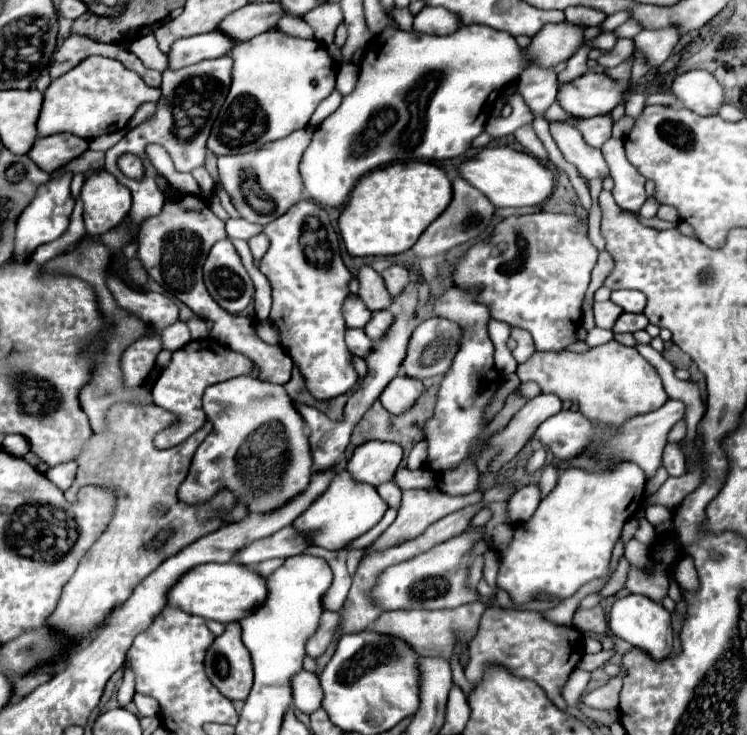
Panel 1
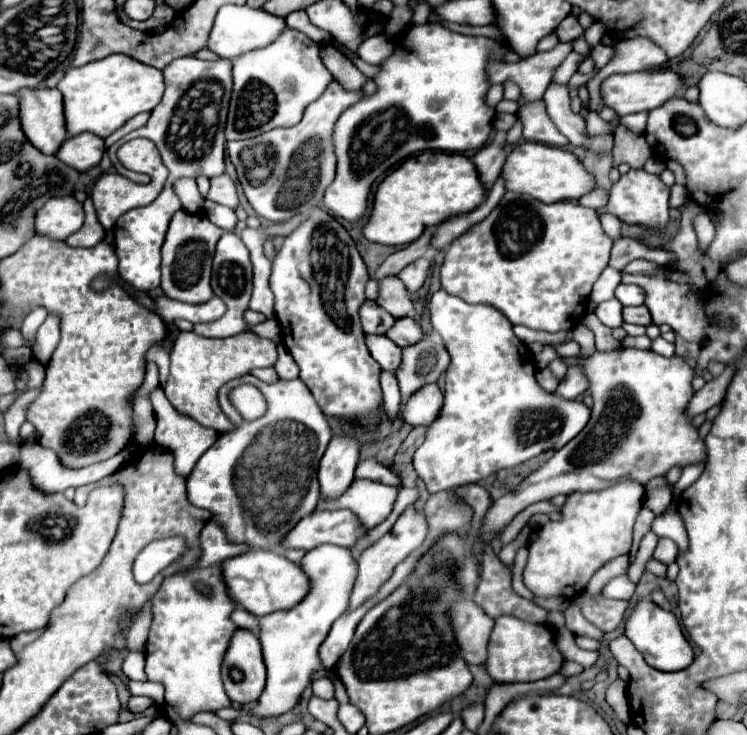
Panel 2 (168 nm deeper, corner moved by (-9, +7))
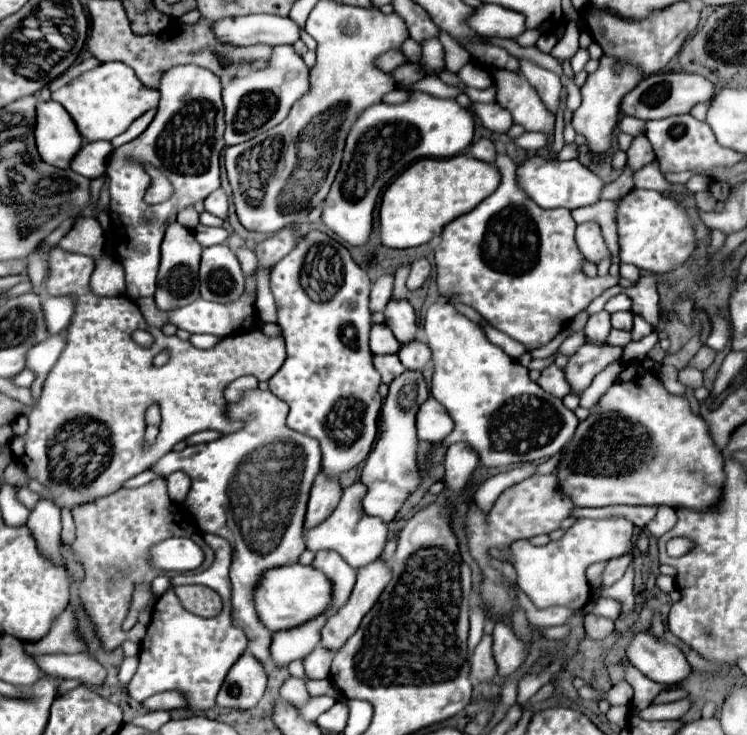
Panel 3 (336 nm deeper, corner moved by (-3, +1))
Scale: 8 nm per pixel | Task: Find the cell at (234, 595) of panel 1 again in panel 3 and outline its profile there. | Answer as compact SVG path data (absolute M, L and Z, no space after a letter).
M299 563L265 571L261 575L257 587L253 589L253 605L255 605L257 617L261 619L261 623L265 627L269 627L271 633L297 627L297 625L305 623L307 619L317 617L321 611L325 611L329 601L331 601L329 579L321 571L313 569L311 565L305 567Z

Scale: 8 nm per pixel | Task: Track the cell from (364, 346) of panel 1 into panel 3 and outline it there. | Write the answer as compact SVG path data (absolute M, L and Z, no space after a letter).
M373 355L373 367L379 371L381 381L385 385L391 383L393 377L401 375L401 371L405 371L405 367L397 359L397 355Z

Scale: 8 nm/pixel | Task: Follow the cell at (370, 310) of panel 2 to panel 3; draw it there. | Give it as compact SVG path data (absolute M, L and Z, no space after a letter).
M371 325L371 337L369 337L371 351L381 355L381 353L397 353L399 341L395 339L393 331L389 331L387 325Z

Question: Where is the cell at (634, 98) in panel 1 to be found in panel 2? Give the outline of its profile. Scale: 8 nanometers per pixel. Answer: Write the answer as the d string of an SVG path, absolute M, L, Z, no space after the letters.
M635 113L635 115L627 115L621 119L621 125L625 125L629 131L637 135L645 131L645 123L647 123L647 113Z

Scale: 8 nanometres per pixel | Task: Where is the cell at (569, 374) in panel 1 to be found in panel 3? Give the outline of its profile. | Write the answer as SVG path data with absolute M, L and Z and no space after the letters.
M639 363L627 365L607 393L593 407L591 415L579 423L573 439L561 451L561 461L555 469L557 483L577 507L605 505L669 505L707 509L717 503L723 485L721 451L713 447L703 417L691 411L685 397L673 395L665 385Z

